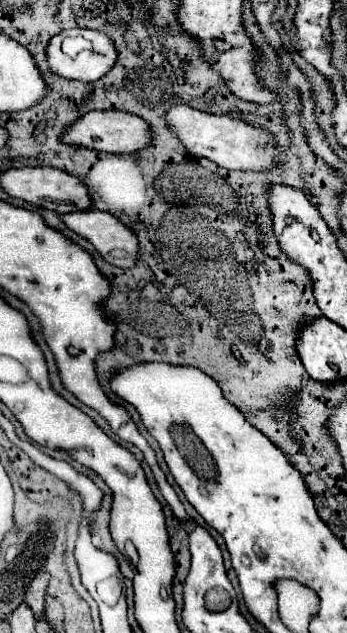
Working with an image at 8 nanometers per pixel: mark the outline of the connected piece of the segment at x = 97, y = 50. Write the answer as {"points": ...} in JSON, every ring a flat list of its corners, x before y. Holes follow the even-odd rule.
{"points":[[71,28,71,30,63,30,61,34,57,34,55,38,51,38,49,42,49,50,47,50,47,60,49,66,55,74,69,78,69,80,81,80,81,82,95,82,99,78,103,78,117,62,117,48,113,44,113,40,99,32,99,30,89,30,89,28],[67,36,85,36,93,42,91,50,83,50,81,54,77,54,77,58,69,58,63,54,61,50,61,42]]}

